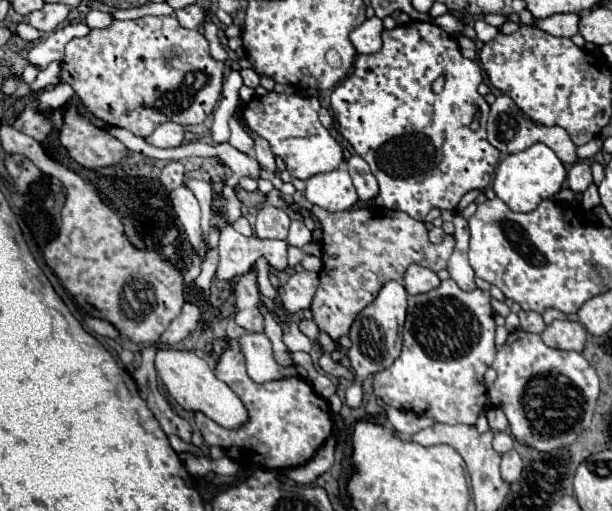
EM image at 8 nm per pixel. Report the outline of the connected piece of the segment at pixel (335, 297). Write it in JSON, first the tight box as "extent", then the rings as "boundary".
{"extent":[310,206,454,340],"boundary":[[[320,206],[310,210],[322,226],[322,270],[320,286],[312,300],[314,322],[334,340],[346,336],[356,314],[366,308],[388,280],[402,280],[410,262],[426,266],[434,272],[446,268],[454,250],[454,238],[446,236],[440,244],[428,240],[424,222],[410,218],[398,210],[378,206],[354,208],[344,212],[328,212]]]}

